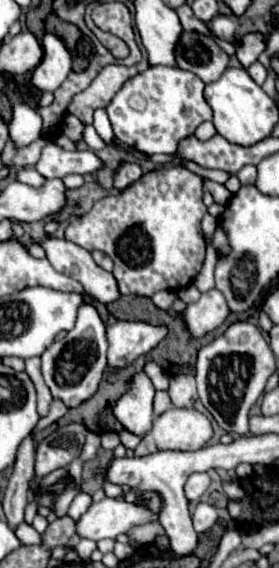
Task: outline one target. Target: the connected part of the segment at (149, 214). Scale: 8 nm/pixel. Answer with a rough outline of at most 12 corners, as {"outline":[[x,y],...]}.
{"outline":[[143,174],[65,238],[121,294],[181,290],[205,260],[201,176]]}

